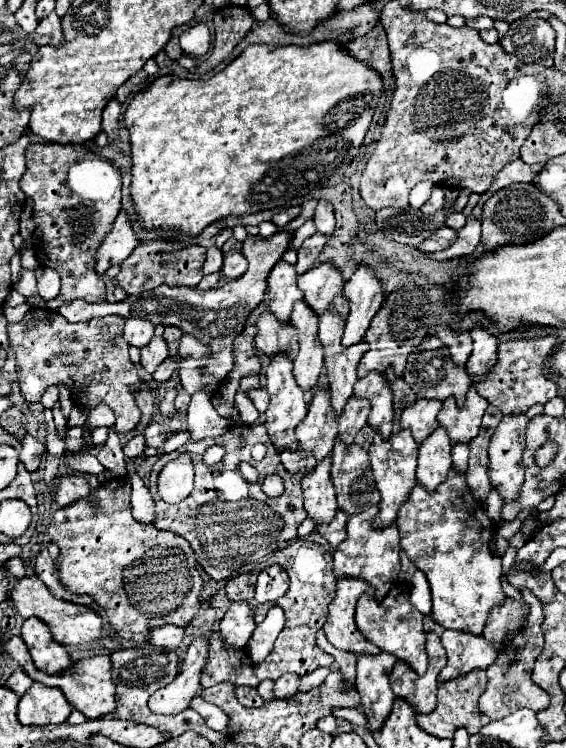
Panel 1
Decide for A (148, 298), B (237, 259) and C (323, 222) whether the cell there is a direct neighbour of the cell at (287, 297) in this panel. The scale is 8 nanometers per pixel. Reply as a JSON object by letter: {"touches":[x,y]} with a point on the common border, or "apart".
{"A":{"touches":[270,271]},"B":"apart","C":"apart"}

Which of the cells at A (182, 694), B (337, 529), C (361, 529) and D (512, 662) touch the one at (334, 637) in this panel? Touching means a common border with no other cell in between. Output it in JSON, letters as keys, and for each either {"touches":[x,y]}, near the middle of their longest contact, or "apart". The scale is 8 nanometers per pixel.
{"A":"apart","B":"apart","C":{"touches":[355,577]},"D":"apart"}

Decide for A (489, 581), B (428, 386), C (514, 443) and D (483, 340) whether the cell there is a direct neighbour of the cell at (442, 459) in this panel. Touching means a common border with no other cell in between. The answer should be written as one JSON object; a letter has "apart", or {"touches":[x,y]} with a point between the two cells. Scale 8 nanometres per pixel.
{"A":{"touches":[437,485]},"B":"apart","C":"apart","D":"apart"}

